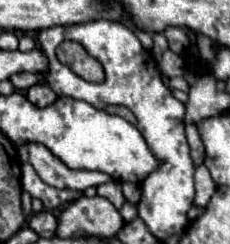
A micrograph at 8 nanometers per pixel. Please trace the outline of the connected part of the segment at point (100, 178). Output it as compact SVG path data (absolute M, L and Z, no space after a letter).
M24 142L18 146L18 154L22 162L28 162L36 168L38 176L54 186L54 188L68 188L68 190L86 190L90 186L100 186L110 182L112 178L104 172L90 172L90 170L72 170L64 162L60 162L48 148L36 142Z

